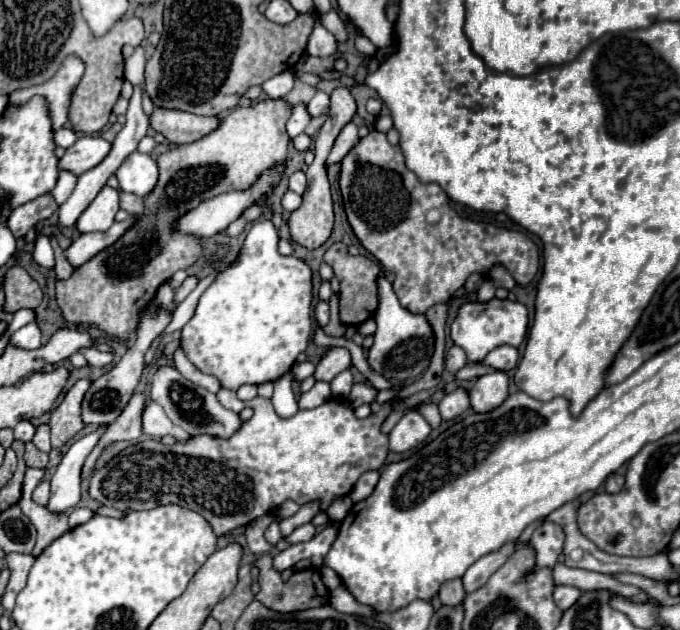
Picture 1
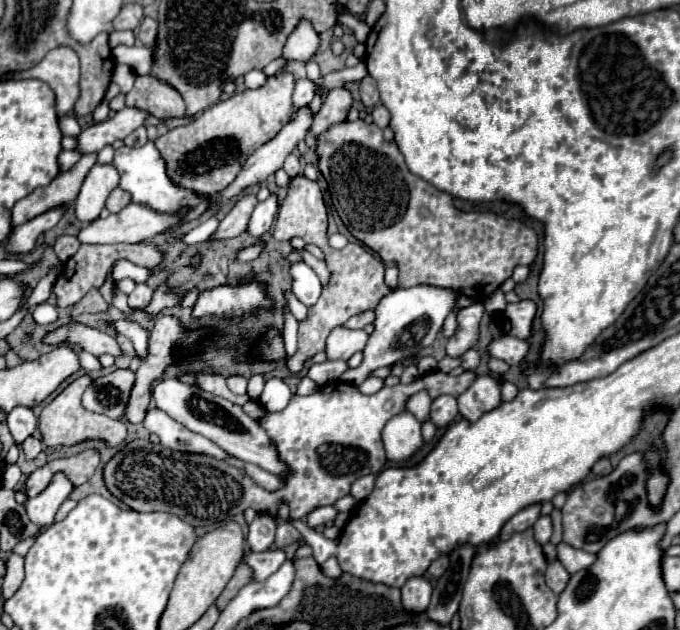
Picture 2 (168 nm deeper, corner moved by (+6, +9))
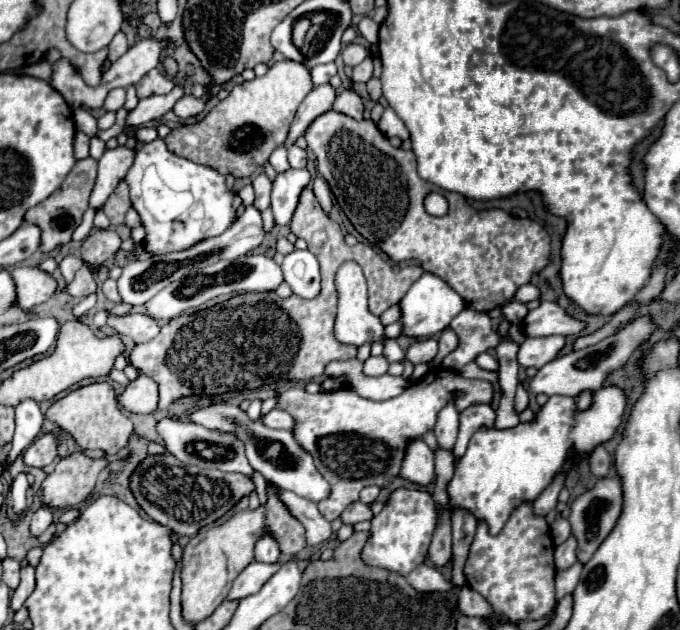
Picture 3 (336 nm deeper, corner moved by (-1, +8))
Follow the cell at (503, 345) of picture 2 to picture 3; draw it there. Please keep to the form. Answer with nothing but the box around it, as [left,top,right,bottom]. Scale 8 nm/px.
[518,336,566,368]

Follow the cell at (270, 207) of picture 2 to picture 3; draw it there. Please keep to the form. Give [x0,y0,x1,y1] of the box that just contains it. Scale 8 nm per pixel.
[272,168,312,224]

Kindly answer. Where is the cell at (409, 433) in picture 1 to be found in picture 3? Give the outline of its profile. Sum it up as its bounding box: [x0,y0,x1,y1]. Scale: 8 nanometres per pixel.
[400,440,434,488]

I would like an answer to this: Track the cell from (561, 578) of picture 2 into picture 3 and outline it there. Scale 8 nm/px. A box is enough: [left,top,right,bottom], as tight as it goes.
[554,536,578,570]

